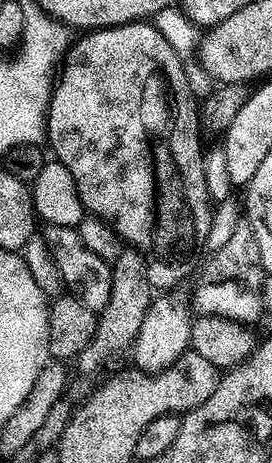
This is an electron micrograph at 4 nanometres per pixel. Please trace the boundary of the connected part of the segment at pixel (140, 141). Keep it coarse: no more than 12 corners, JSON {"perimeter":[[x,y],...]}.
{"perimeter":[[70,44],[45,114],[79,199],[169,291],[213,214],[182,54]]}

